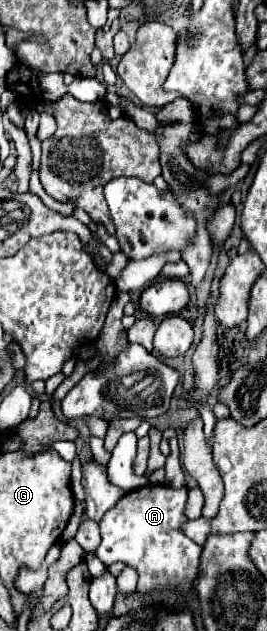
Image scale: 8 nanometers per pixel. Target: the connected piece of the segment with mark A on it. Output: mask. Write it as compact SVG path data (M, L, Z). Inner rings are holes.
M146 485L126 493L100 521L102 543L96 549L96 557L104 565L122 561L134 567L140 575L138 593L148 595L152 591L176 591L190 593L196 577L202 547L190 541L182 533L188 517L184 513L188 501L188 487L174 489L166 485Z

